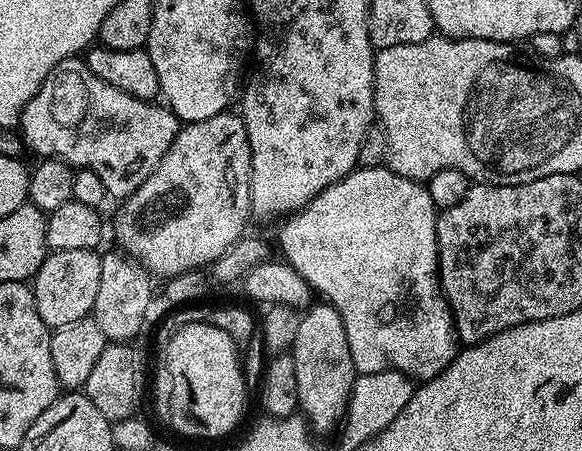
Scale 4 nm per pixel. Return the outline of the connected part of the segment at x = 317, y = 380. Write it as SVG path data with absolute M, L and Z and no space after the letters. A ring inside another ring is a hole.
M313 303L307 306L300 313L298 335L294 335L290 352L294 359L294 376L298 379L299 412L307 421L309 430L328 429L335 421L337 424L348 408L348 400L352 397L352 386L355 385L358 376L350 359L350 343L346 343L346 327L342 327L342 315L338 315L334 306L327 303Z

